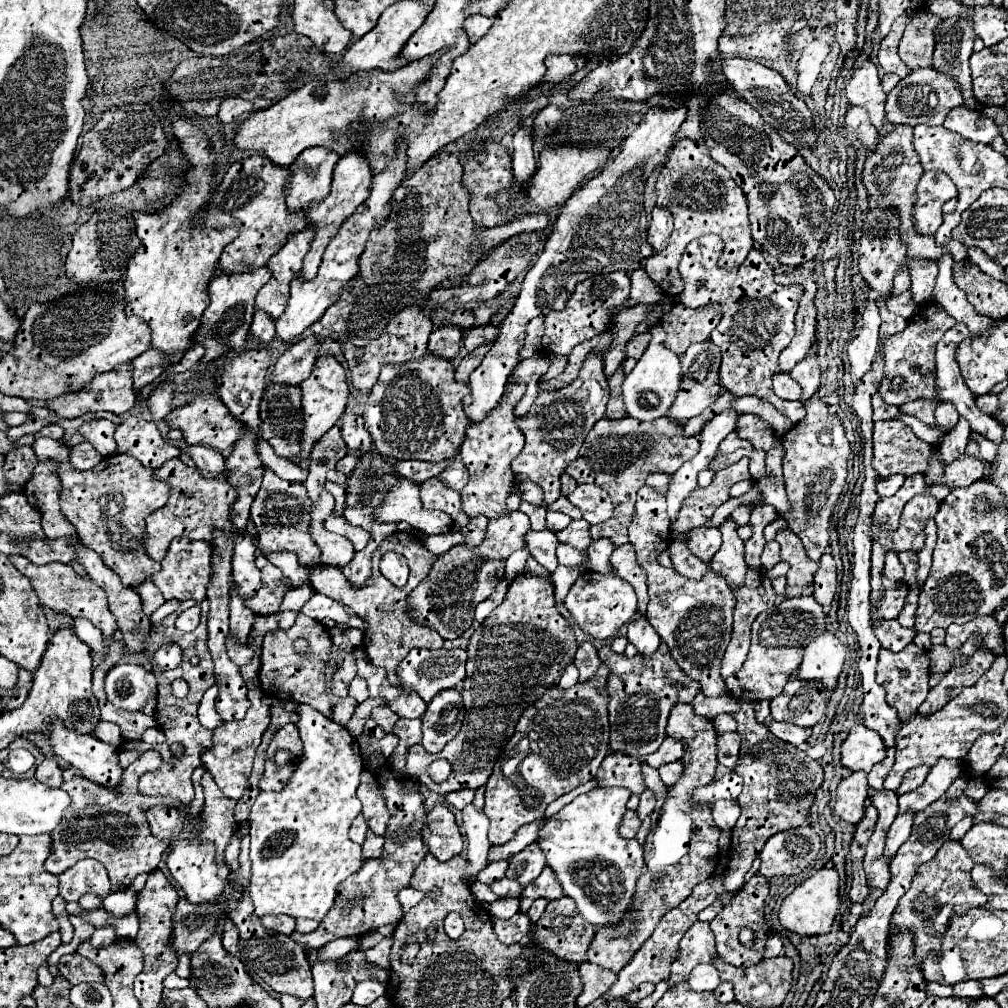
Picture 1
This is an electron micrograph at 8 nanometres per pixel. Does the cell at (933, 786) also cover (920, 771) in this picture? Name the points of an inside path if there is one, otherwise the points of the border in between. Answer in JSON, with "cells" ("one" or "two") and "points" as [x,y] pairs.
{"cells":"two","points":[[898,795],[909,793],[919,788],[927,779],[931,767]]}

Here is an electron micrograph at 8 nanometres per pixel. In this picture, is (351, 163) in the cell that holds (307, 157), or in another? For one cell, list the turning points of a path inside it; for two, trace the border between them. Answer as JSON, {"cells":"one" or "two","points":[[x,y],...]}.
{"cells":"two","points":[[304,209],[307,209],[315,202],[323,201],[329,195],[335,164],[340,160],[340,156]]}

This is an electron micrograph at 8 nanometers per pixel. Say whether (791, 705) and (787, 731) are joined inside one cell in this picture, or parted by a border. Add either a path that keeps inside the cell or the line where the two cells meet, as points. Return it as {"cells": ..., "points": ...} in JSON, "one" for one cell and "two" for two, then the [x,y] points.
{"cells":"two","points":[[771,719],[775,719],[779,722],[794,722],[797,726],[802,726],[810,730]]}

